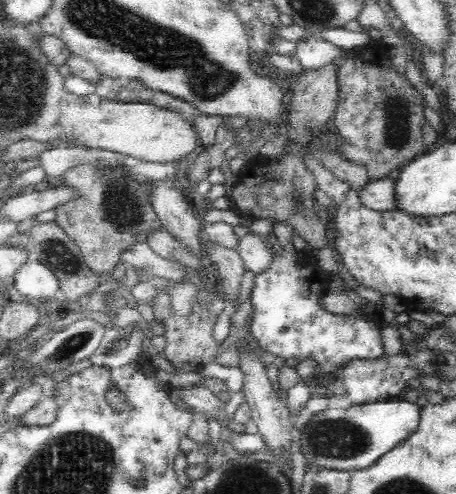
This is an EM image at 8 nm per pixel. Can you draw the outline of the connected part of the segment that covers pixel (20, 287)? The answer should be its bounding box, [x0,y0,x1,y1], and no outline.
[16,261,61,301]

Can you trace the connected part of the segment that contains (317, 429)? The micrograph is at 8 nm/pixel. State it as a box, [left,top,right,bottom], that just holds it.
[295,398,422,470]

